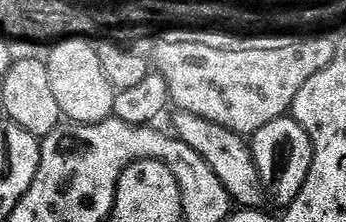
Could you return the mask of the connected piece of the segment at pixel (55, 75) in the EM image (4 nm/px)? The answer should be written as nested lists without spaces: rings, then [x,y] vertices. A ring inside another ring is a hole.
[[[85,37],[62,39],[48,48],[47,73],[51,77],[51,89],[55,93],[55,102],[59,105],[62,116],[71,123],[98,123],[110,118],[115,105],[117,92],[113,90],[111,81],[107,81],[107,73],[103,73],[103,65],[99,65],[97,48]]]

